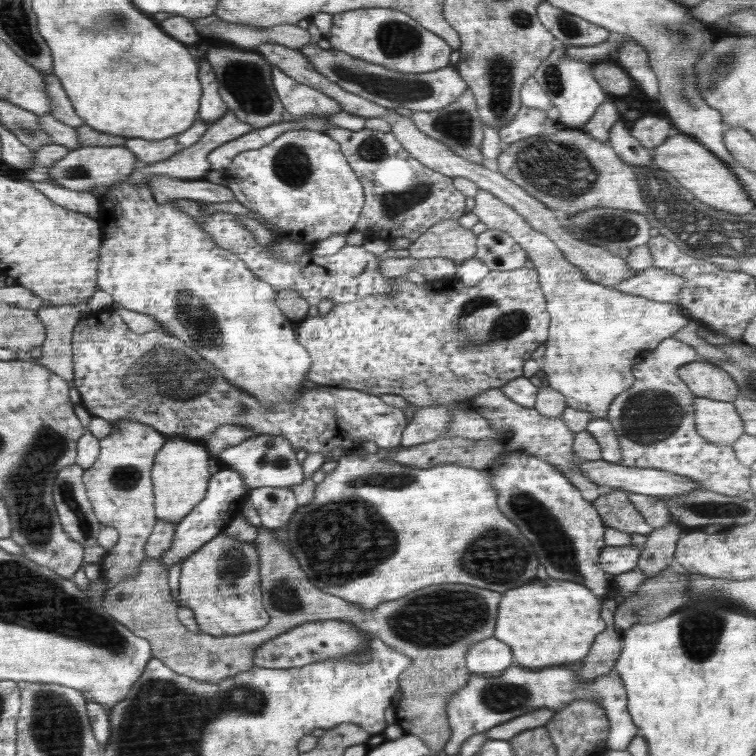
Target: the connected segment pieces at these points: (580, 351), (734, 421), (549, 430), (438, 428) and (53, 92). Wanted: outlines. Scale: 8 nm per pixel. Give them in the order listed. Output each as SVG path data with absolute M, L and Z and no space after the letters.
M481 189L475 201L472 212L479 221L488 229L507 232L526 252L538 273L551 318L541 367L548 385L562 394L572 408L606 419L610 403L635 381L632 367L664 338L682 330L691 318L674 302L654 302L591 281L562 256L547 234L534 230L511 206Z
M696 397L694 418L696 432L717 445L728 445L744 434L745 426L730 402L720 402L706 397Z
M491 388L482 392L480 396L470 399L469 403L472 409L477 410L490 423L493 431L502 433L502 431L510 430L513 432L512 439L507 442L504 451L524 451L529 455L534 455L537 459L545 460L547 463L557 466L566 475L566 478L580 489L581 495L587 501L592 503L599 498L598 485L582 474L579 464L575 461L576 456L572 448L575 432L570 430L565 420L561 416L548 418L535 408L529 409L520 406L520 404L504 398L500 393L502 393L501 388Z
M448 406L420 408L403 430L400 446L408 448L436 440L445 432L452 417Z
M52 72L51 74L42 74L42 76L47 84L47 95L52 101L50 116L54 116L54 118L58 119L58 122L62 122L66 126L72 126L72 128L76 129L82 127L84 119L79 118L78 114L76 114L59 78Z

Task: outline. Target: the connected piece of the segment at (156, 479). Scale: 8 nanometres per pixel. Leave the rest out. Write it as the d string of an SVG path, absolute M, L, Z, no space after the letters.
M168 437L163 442L151 468L157 520L168 521L176 526L204 498L211 477L208 469L208 460L211 458L205 444L182 437Z

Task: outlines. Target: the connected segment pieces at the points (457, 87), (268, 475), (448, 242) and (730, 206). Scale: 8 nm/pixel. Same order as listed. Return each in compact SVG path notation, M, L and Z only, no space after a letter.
M308 43L298 50L313 64L316 72L323 74L330 82L388 109L410 108L414 111L432 112L453 103L468 89L467 82L452 64L428 73L400 73L336 49L322 49L317 44Z
M254 435L240 444L223 448L217 459L242 475L249 495L251 490L263 486L292 488L293 485L300 484L304 477L302 465L296 461L290 441L281 436Z
M456 221L437 222L408 248L412 260L444 258L462 263L476 256L477 235Z
M676 134L668 138L661 146L654 149L651 159L652 165L672 173L672 177L678 180L682 188L686 188L692 196L700 202L709 204L716 210L732 214L748 214L754 207L755 202L744 192L742 184L734 176L734 171L720 162L708 148L704 148L694 137L686 134Z

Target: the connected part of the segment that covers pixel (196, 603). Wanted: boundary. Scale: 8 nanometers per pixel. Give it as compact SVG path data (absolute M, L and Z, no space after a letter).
M222 531L204 546L190 553L181 563L178 606L184 606L194 614L200 631L220 638L220 636L238 636L238 634L260 631L268 625L270 616L262 603L260 557L253 544L239 541Z

